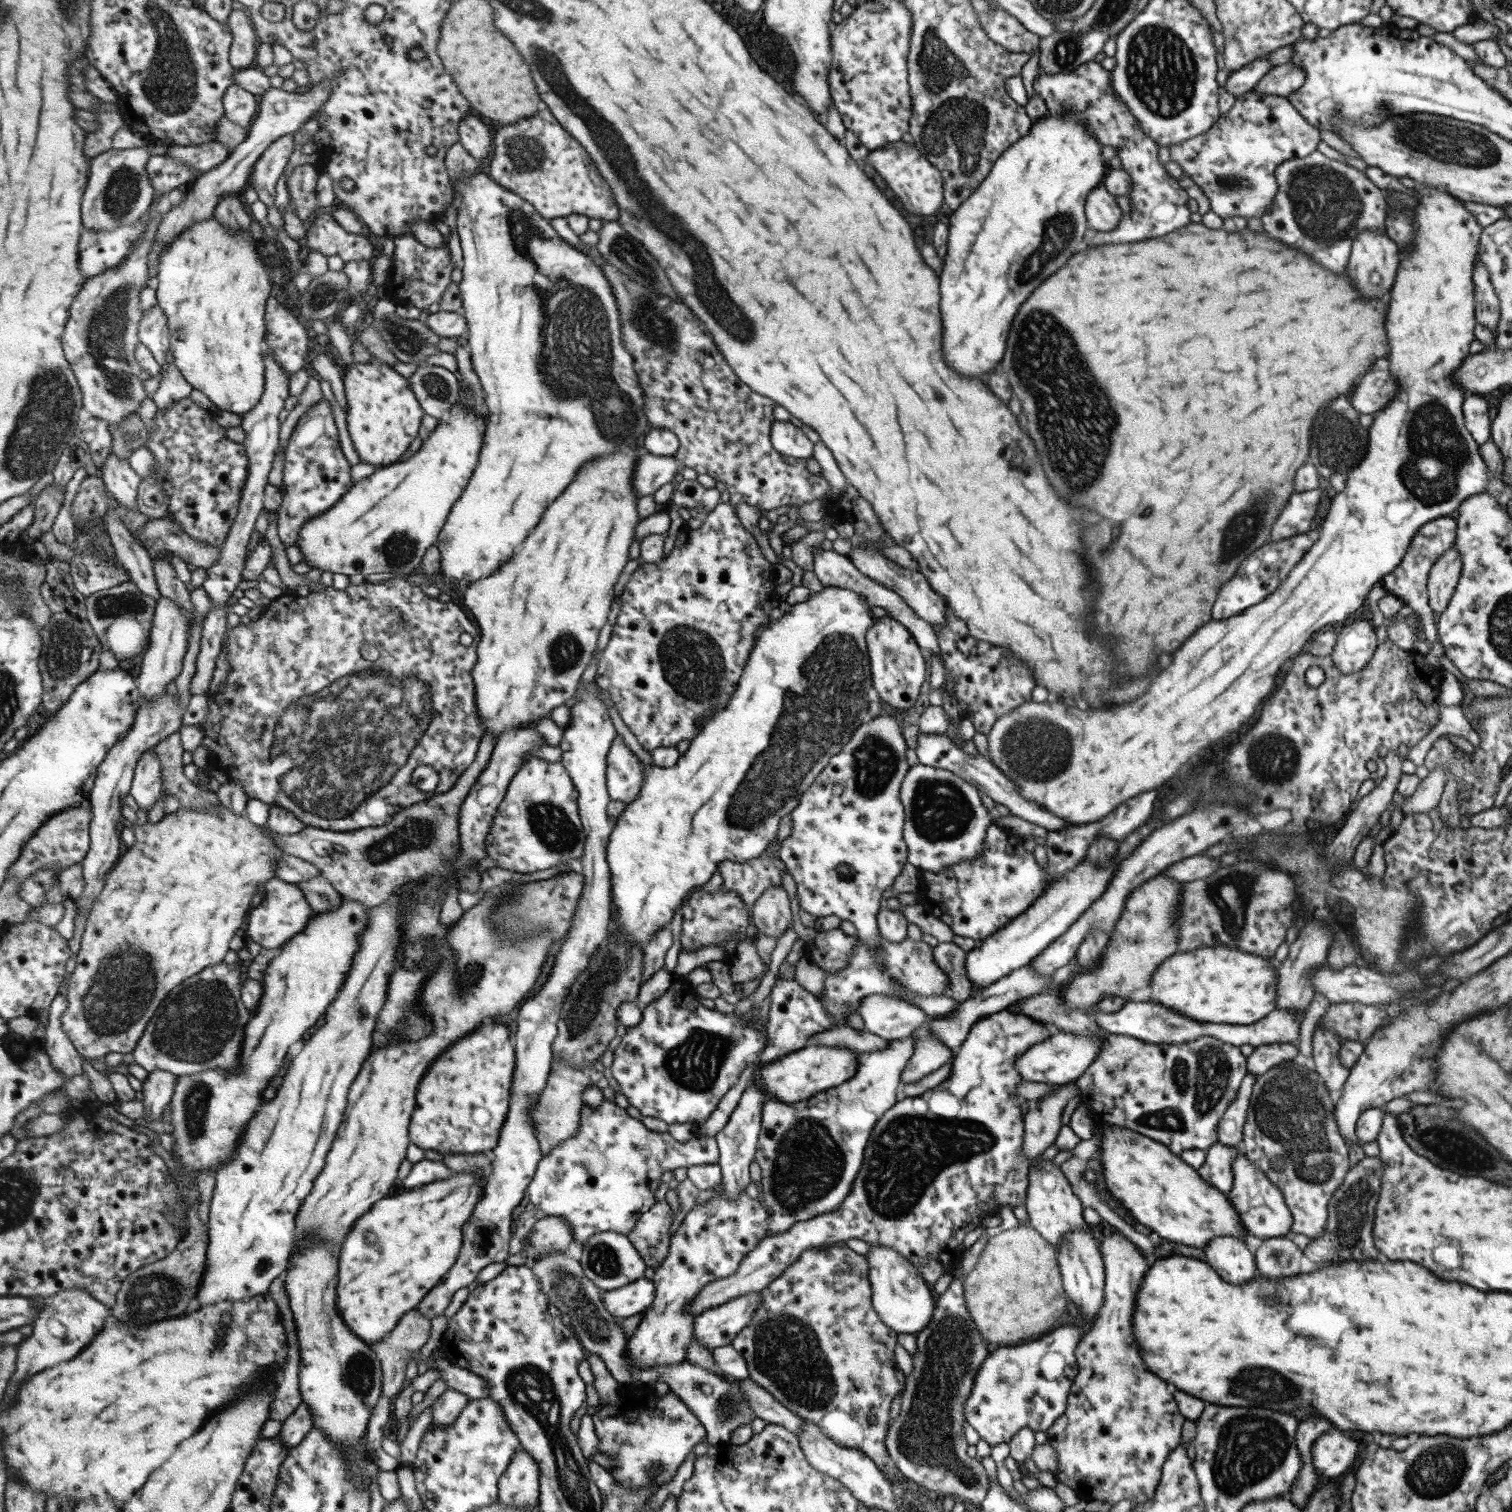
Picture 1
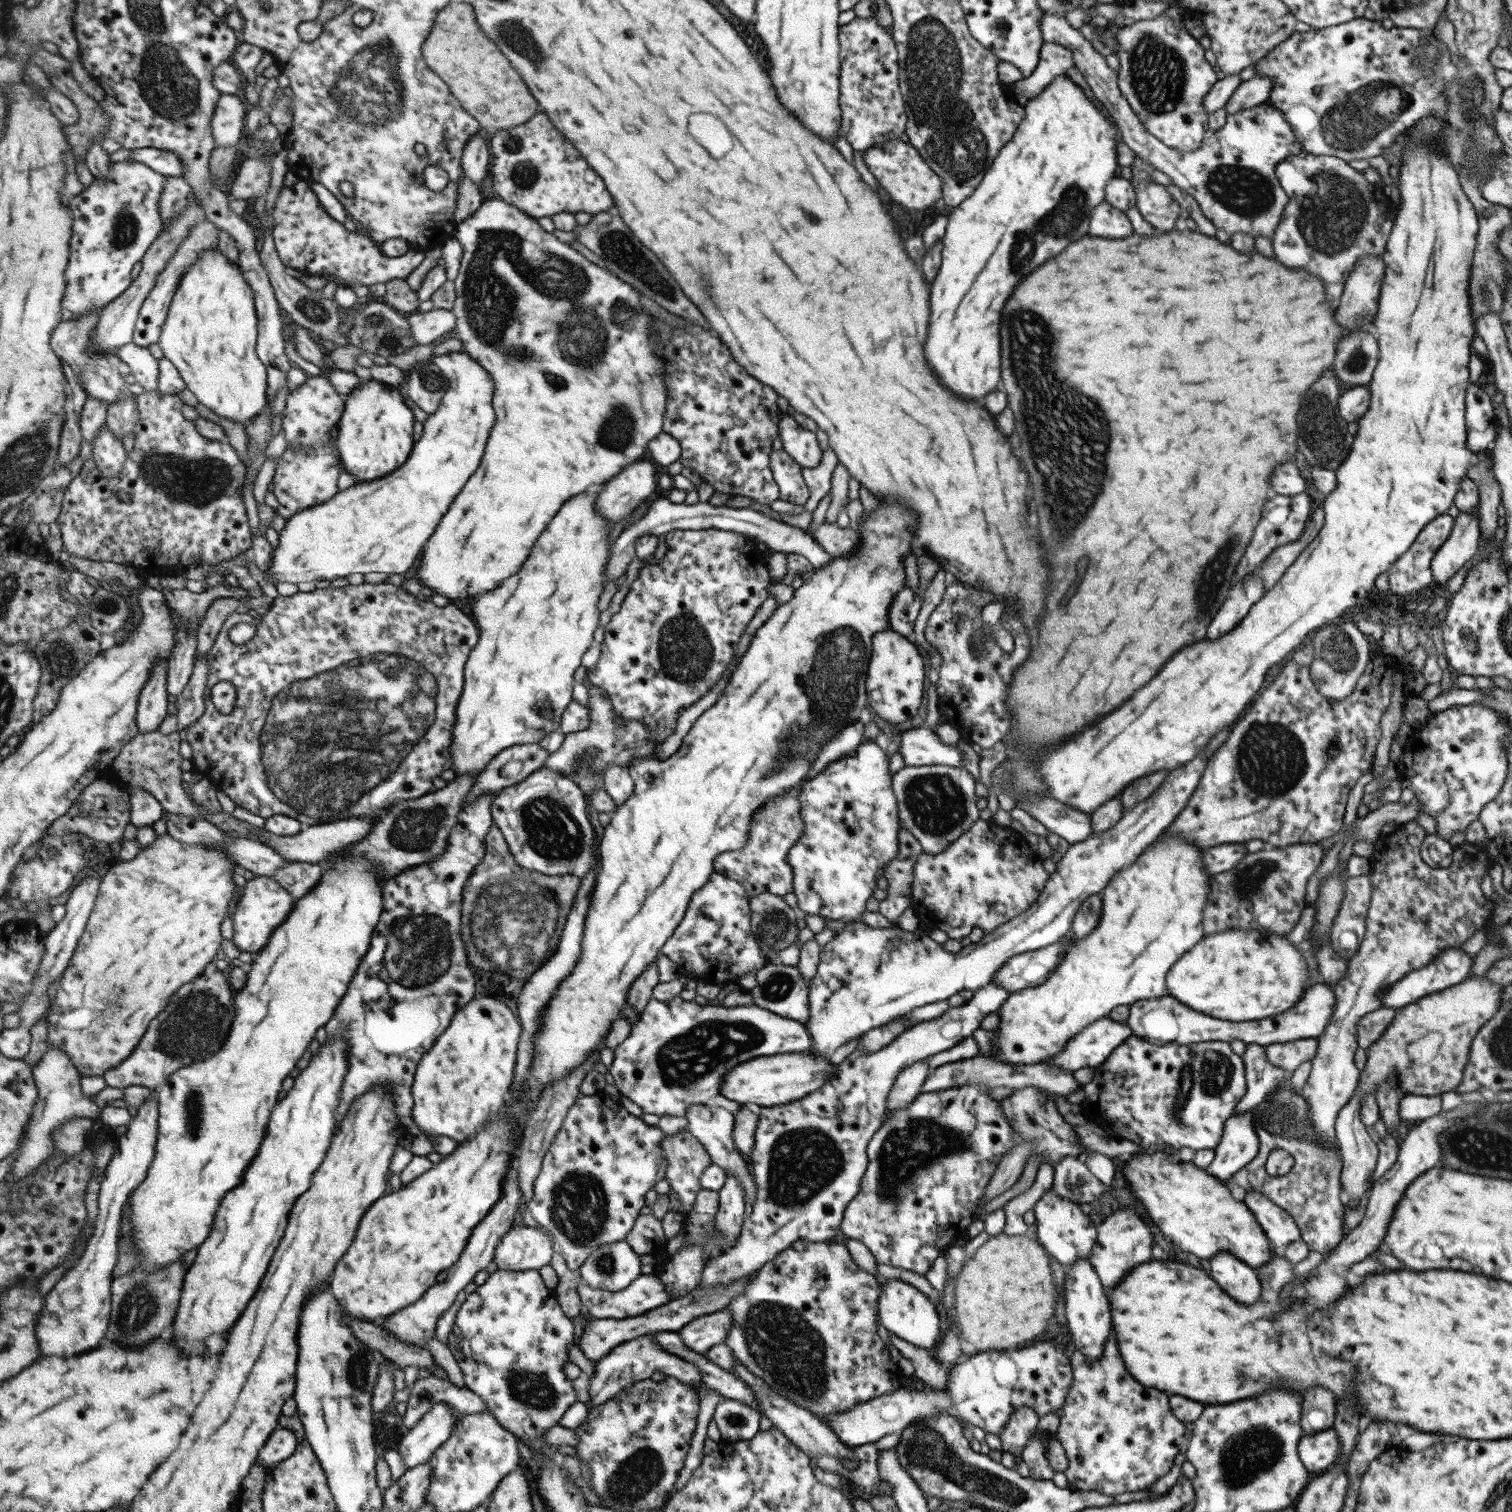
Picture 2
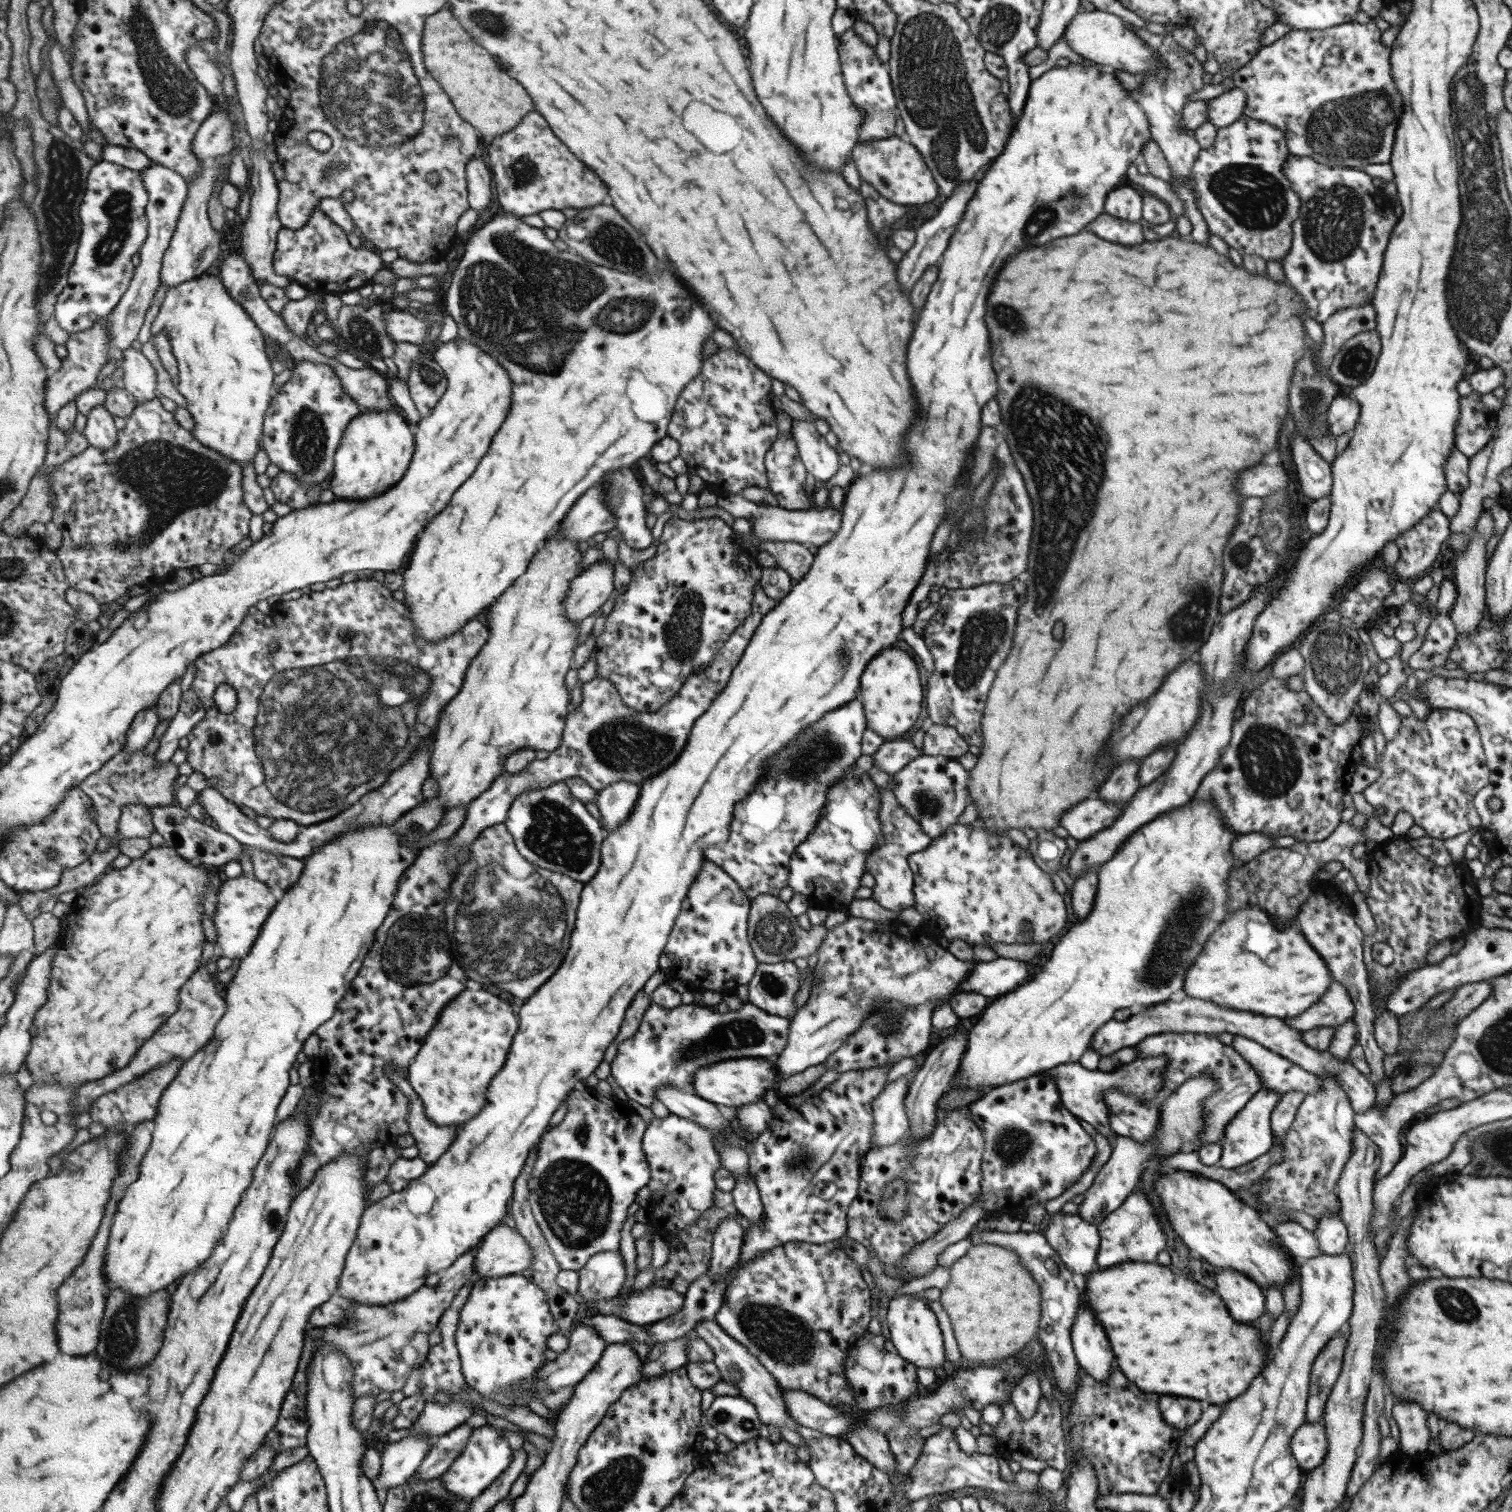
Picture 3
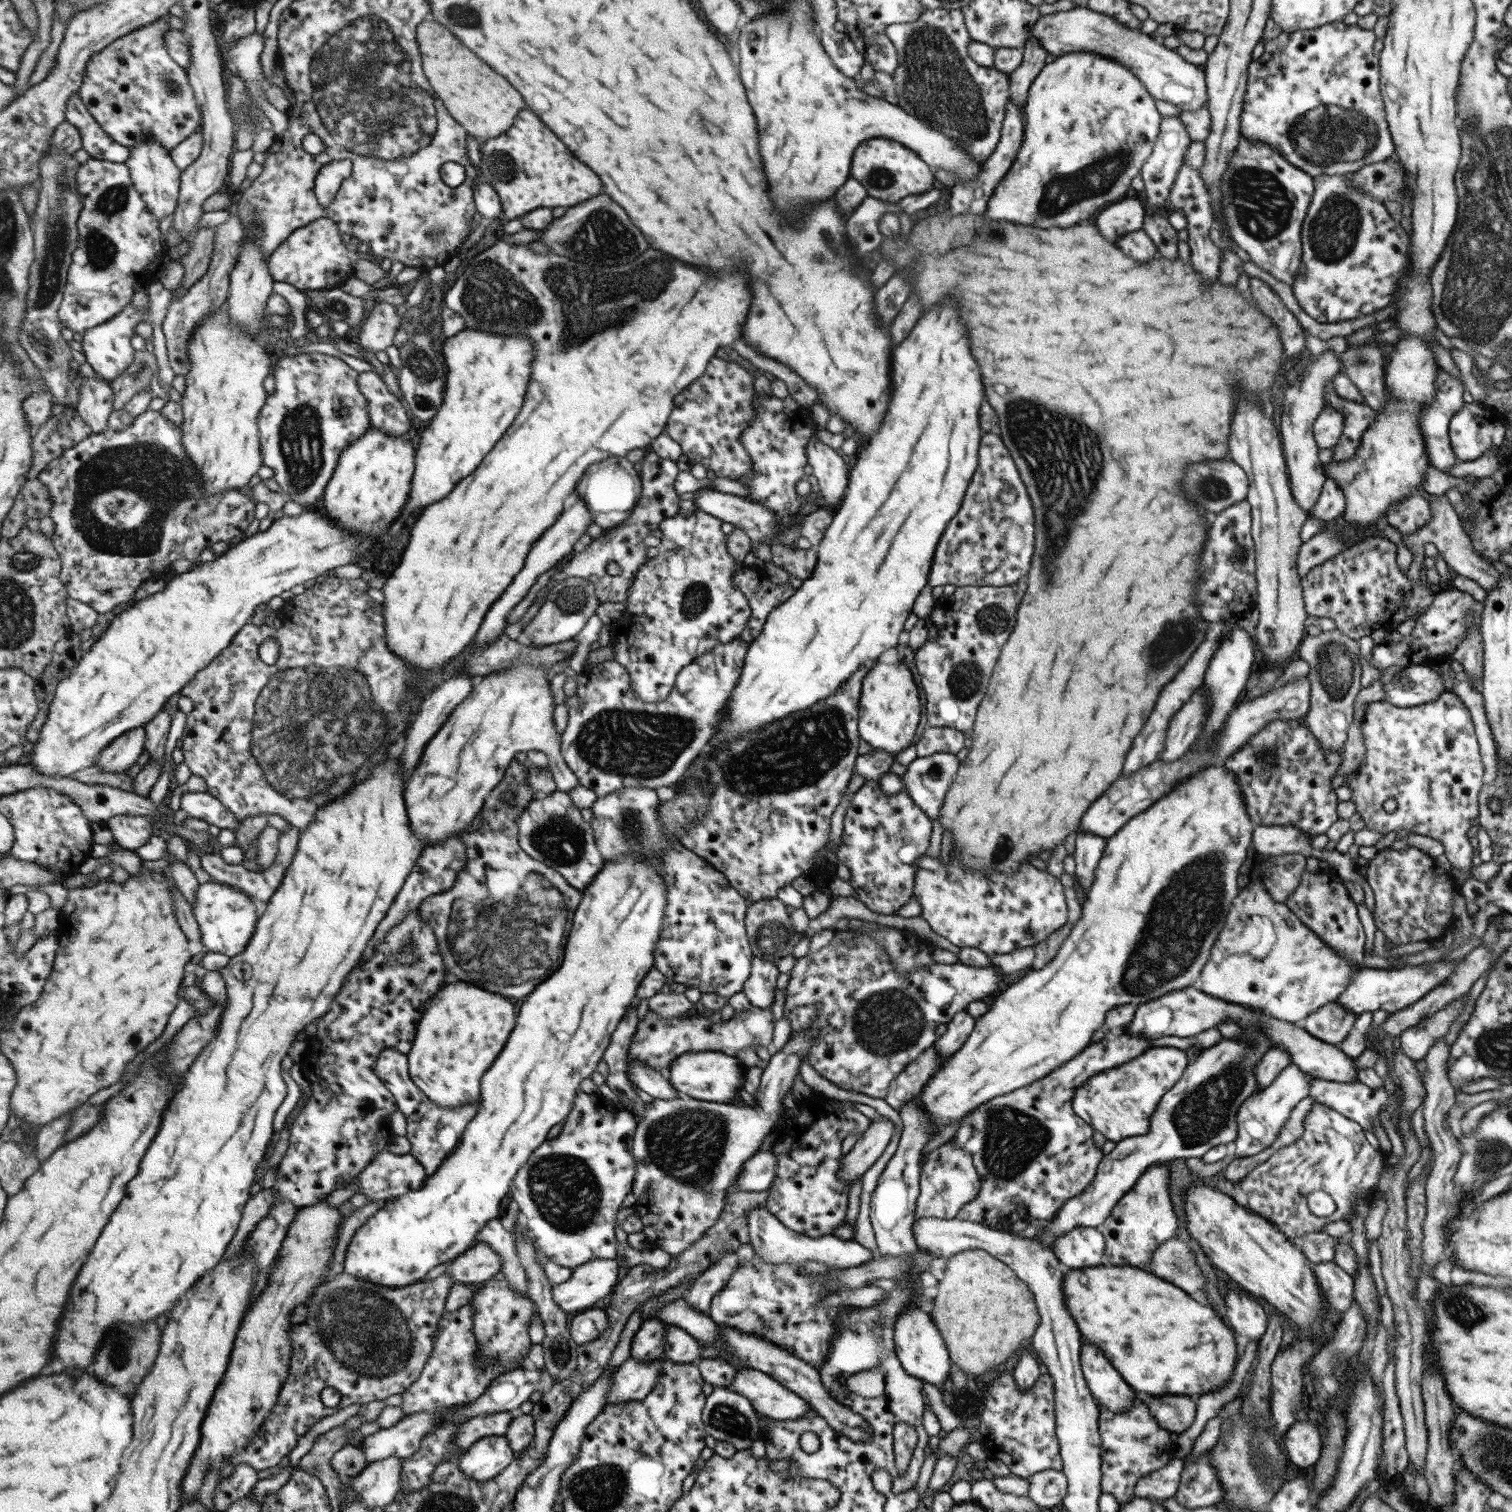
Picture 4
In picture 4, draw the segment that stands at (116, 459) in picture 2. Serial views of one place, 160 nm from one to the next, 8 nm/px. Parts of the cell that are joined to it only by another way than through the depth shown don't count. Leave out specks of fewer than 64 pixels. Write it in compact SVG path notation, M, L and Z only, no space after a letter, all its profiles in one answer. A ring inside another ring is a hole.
M87 377L79 389L78 398L77 410L94 432L100 433L107 429L109 416L115 410L115 393L111 383Z

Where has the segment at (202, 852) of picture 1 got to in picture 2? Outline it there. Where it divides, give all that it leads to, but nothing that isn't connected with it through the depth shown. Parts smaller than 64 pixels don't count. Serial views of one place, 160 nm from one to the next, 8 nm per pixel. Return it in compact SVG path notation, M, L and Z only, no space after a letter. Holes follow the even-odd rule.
M169 833L159 835L149 846L142 848L142 851L133 860L117 860L105 876L101 879L100 891L91 913L85 934L81 937L77 945L71 964L67 967L64 975L57 987L55 1006L48 1014L49 1034L48 1046L58 1046L63 1048L83 1077L104 1076L108 1070L116 1068L123 1061L127 1061L132 1056L133 1051L140 1045L141 1039L148 1032L148 1028L172 1001L172 996L189 982L193 982L197 977L204 974L208 964L215 961L217 954L222 953L221 925L229 916L229 904L233 902L233 894L239 891L239 887L233 880L233 869L237 870L238 864L228 856L228 844L222 844L218 848L211 848L204 844L185 844L173 838Z

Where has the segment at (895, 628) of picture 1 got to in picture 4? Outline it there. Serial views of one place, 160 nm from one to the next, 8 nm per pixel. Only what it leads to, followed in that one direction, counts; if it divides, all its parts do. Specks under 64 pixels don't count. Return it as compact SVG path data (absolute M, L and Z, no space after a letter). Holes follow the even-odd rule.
M875 662L863 677L858 695L857 733L870 748L887 754L899 754L912 745L919 724L921 702L911 672L901 662L881 664Z

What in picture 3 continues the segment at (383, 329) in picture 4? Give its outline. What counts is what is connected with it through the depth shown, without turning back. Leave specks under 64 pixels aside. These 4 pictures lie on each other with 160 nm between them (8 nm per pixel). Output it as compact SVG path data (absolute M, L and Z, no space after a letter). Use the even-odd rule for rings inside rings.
M387 308L386 329L395 342L411 342L421 344L431 326L427 321L418 318L414 311Z

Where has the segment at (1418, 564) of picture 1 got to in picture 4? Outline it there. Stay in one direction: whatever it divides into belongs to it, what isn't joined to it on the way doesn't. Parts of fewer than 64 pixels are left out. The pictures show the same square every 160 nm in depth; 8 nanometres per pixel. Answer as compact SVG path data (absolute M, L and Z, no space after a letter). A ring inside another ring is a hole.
M1418 494L1391 503L1385 514L1388 524L1397 529L1401 537L1415 532L1429 517L1428 502Z

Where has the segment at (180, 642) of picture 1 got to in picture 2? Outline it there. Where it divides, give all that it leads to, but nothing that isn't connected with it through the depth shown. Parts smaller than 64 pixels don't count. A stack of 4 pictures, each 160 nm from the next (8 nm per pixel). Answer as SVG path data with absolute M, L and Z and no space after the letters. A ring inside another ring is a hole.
M169 658L155 663L148 685L140 696L137 724L141 733L156 732L169 714Z

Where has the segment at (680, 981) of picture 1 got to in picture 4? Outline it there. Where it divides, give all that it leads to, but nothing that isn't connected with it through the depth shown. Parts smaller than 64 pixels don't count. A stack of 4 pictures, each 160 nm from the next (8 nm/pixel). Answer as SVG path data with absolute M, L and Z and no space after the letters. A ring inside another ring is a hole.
M750 1005L747 1010L734 1013L731 1019L722 1023L711 1023L707 1017L695 1014L681 1014L675 1018L663 1018L648 1010L643 1019L639 1020L632 1034L632 1040L628 1046L626 1056L626 1076L629 1086L633 1092L637 1092L635 1084L629 1081L628 1066L631 1061L637 1059L649 1065L652 1069L661 1066L668 1068L670 1062L684 1052L717 1051L733 1055L742 1048L754 1048L760 1044L771 1050L771 1033L773 1030L773 1019L770 1009L760 1009Z

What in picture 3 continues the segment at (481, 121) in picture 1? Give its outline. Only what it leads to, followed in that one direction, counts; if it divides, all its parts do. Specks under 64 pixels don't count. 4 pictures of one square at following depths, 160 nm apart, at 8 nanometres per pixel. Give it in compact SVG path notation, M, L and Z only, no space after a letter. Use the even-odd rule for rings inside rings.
M475 156L467 166L468 170L468 192L470 194L470 205L473 211L489 208L493 200L493 180L495 174L487 162L481 156Z

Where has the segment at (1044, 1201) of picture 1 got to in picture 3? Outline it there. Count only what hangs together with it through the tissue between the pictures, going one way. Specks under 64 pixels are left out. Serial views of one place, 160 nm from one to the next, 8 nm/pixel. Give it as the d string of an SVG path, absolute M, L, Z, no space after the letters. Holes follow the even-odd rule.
M1060 1212L1045 1221L1043 1238L1055 1251L1065 1268L1085 1274L1095 1270L1095 1257L1100 1243L1098 1230L1082 1218Z

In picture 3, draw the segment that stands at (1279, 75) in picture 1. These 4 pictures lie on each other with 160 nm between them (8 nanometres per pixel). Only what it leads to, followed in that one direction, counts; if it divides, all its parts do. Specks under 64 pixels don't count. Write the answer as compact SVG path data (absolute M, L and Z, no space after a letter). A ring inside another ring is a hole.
M1234 86L1215 98L1208 100L1206 104L1206 122L1212 124L1215 129L1227 126L1242 116L1245 106L1244 90Z

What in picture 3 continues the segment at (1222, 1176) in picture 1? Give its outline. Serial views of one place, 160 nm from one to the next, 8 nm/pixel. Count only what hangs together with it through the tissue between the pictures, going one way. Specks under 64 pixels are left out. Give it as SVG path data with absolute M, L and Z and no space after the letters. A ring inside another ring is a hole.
M1259 1090L1246 1104L1227 1122L1222 1130L1225 1138L1221 1145L1221 1155L1217 1165L1224 1169L1232 1169L1236 1166L1249 1163L1259 1156L1266 1154L1271 1148L1272 1132L1269 1129L1269 1117L1275 1108L1280 1095L1269 1090Z

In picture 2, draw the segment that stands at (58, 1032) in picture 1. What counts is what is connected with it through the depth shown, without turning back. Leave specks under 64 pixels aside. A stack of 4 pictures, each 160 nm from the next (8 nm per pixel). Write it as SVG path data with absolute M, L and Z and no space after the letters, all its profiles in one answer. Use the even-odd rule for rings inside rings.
M49 1046L46 1055L34 1066L33 1074L41 1094L28 1123L28 1129L23 1136L18 1157L12 1162L10 1180L21 1180L40 1169L42 1163L47 1161L56 1149L54 1132L65 1123L77 1117L100 1121L102 1116L102 1109L95 1106L95 1102L83 1094L81 1090L83 1076L76 1070L76 1066L72 1064L70 1056L64 1052L63 1048Z

